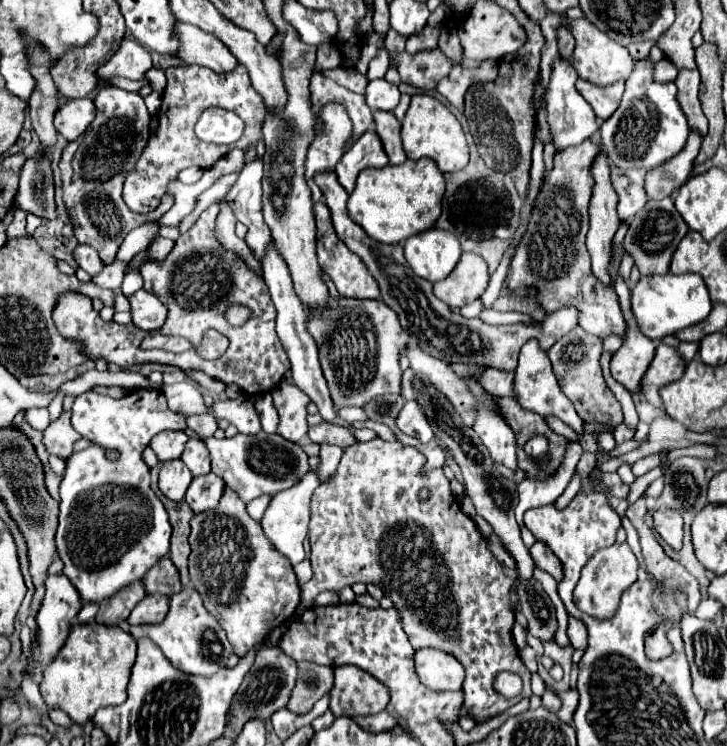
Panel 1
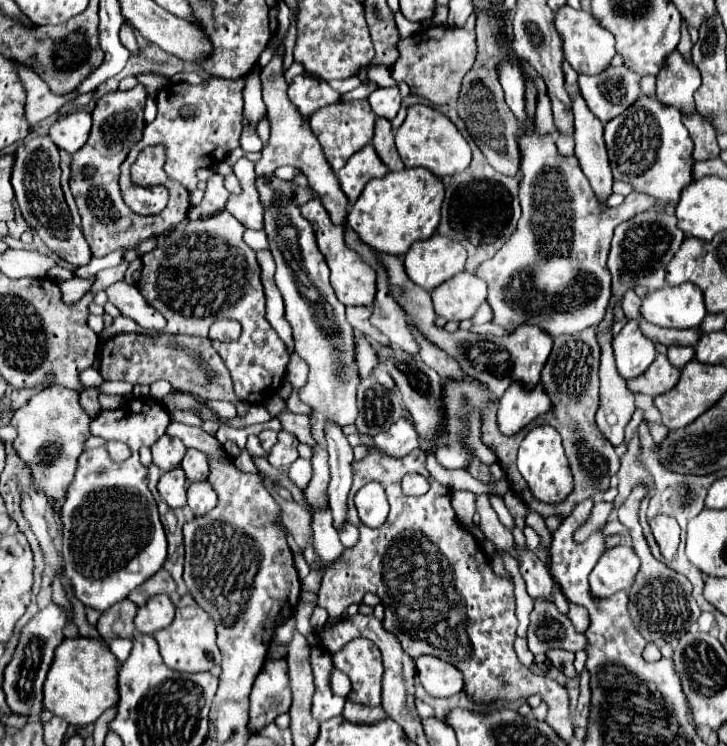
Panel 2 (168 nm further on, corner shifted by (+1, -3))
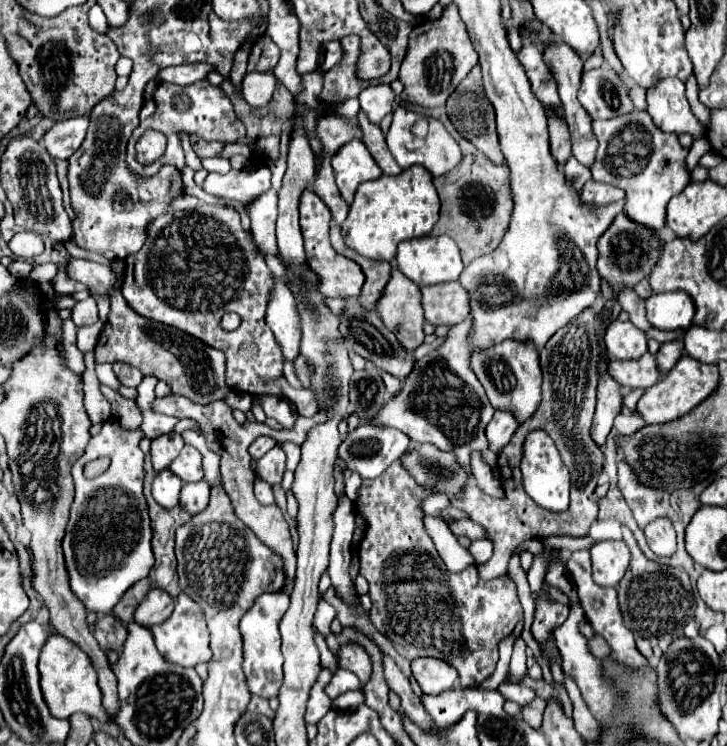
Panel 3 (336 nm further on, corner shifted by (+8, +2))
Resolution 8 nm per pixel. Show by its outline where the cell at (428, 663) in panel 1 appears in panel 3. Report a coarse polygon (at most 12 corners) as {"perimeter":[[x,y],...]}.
{"perimeter":[[419,657],[411,663],[423,693],[451,689],[457,671],[441,659]]}

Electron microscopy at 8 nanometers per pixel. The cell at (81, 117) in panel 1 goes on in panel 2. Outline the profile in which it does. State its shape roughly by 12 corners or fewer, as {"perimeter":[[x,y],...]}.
{"perimeter":[[62,116],[50,128],[60,150],[74,154],[86,144],[92,116]]}

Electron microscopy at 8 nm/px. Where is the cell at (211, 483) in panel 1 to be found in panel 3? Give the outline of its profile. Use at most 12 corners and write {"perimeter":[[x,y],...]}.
{"perimeter":[[205,481],[185,483],[179,505],[197,515],[209,505]]}

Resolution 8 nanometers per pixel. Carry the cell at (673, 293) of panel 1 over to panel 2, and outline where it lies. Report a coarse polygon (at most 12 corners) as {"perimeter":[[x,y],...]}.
{"perimeter":[[700,288],[646,294],[640,316],[664,328],[696,328],[706,316]]}

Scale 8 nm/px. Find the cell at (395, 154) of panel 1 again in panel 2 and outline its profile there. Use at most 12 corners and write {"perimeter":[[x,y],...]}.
{"perimeter":[[376,118],[372,146],[388,170],[404,170],[392,126]]}

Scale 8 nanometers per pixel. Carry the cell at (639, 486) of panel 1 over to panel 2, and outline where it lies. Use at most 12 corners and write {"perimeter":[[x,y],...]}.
{"perimeter":[[598,498],[590,518],[574,532],[576,544],[606,524],[612,504]]}

